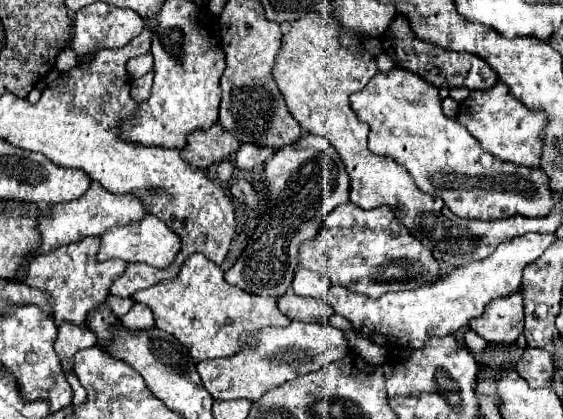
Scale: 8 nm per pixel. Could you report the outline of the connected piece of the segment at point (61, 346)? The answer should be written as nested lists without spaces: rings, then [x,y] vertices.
[[[61,324],[59,334],[55,340],[55,352],[59,356],[59,362],[65,372],[71,372],[73,368],[73,354],[83,348],[95,346],[97,338],[87,326],[77,324]]]

